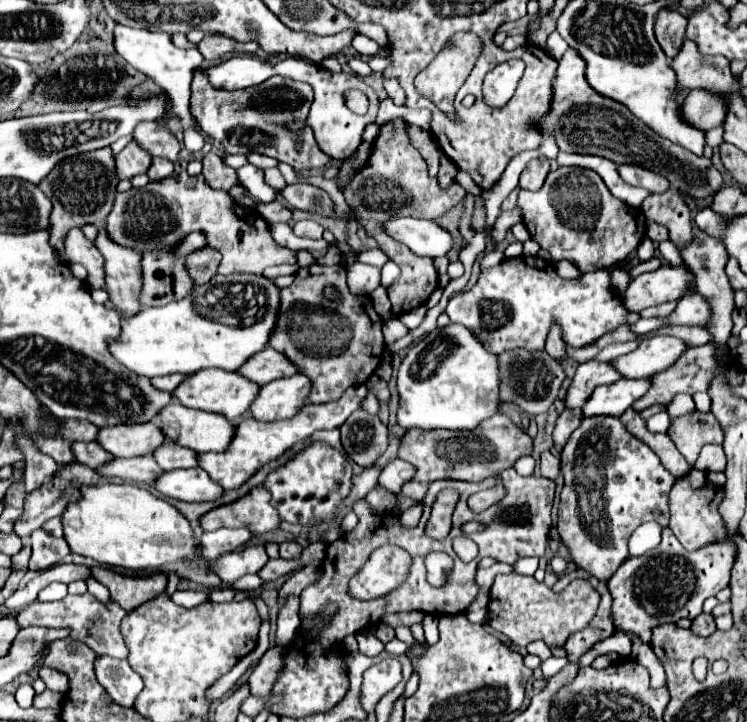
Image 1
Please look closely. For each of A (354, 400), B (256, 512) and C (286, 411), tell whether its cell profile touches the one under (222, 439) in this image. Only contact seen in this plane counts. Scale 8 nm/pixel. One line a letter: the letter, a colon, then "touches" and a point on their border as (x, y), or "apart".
A: touches (222, 451)
B: apart
C: apart

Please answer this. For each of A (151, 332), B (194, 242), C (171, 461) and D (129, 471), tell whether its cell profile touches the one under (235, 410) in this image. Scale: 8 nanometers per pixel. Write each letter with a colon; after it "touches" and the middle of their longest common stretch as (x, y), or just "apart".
A: touches (211, 367)
B: apart
C: apart
D: apart

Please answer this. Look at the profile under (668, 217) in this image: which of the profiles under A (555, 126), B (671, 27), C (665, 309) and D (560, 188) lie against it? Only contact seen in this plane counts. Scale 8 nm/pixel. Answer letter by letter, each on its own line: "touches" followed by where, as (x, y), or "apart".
A: touches (678, 189)
B: apart
C: apart
D: touches (643, 214)

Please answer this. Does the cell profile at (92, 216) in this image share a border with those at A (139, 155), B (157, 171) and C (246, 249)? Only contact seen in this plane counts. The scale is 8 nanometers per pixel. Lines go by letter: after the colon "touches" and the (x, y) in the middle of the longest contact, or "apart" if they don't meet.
A: touches (114, 158)
B: apart
C: touches (109, 211)

